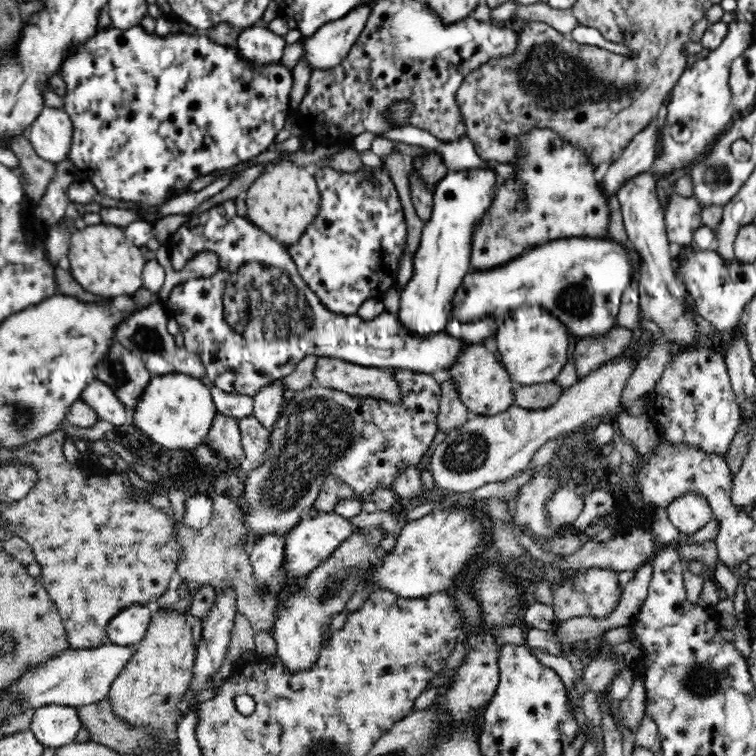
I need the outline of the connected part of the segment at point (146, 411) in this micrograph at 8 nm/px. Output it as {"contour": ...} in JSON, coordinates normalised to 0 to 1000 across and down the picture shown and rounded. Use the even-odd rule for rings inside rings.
{"contour":[[[237,492],[201,496],[196,509],[190,513],[188,524],[176,544],[176,560],[204,585],[228,595],[254,595],[274,582],[274,574],[280,566],[287,540],[280,529],[278,515],[262,500],[254,500]]]}

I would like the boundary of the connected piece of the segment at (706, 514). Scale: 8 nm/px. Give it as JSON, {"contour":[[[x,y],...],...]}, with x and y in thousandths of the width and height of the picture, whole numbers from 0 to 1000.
{"contour":[[[907,652],[893,659],[884,669],[882,680],[905,710],[919,706],[944,685],[934,657],[923,652]]]}

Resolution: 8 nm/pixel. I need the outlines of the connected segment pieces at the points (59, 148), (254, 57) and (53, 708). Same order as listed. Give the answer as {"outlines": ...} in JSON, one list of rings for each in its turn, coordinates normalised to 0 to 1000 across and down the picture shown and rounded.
{"outlines":[[[[60,140],[42,163],[36,180],[53,209],[77,217],[93,201],[97,172],[95,160],[87,147]]],[[[345,32],[319,40],[313,54],[316,71],[343,87],[370,83],[378,61],[373,48]]],[[[63,931],[48,937],[42,946],[40,966],[58,989],[79,989],[98,983],[108,954],[97,934]]]]}

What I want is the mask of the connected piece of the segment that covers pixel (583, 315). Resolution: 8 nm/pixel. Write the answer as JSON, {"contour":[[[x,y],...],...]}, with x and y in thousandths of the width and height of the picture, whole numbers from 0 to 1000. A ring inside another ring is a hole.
{"contour":[[[757,313],[729,317],[720,325],[708,327],[690,335],[661,352],[646,357],[624,357],[616,362],[598,394],[597,419],[608,426],[630,426],[648,417],[655,410],[680,410],[688,405],[717,405],[751,435],[754,444],[795,446],[808,431],[815,429],[825,378],[831,378],[847,357],[847,337],[836,324],[817,321],[812,316]]]}

